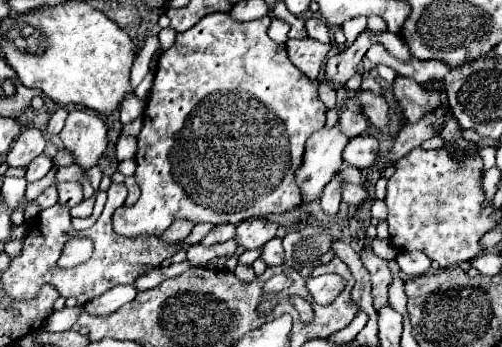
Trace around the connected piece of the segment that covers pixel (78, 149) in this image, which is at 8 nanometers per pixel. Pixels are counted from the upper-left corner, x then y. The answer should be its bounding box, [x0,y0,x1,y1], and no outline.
[60,109,106,169]

